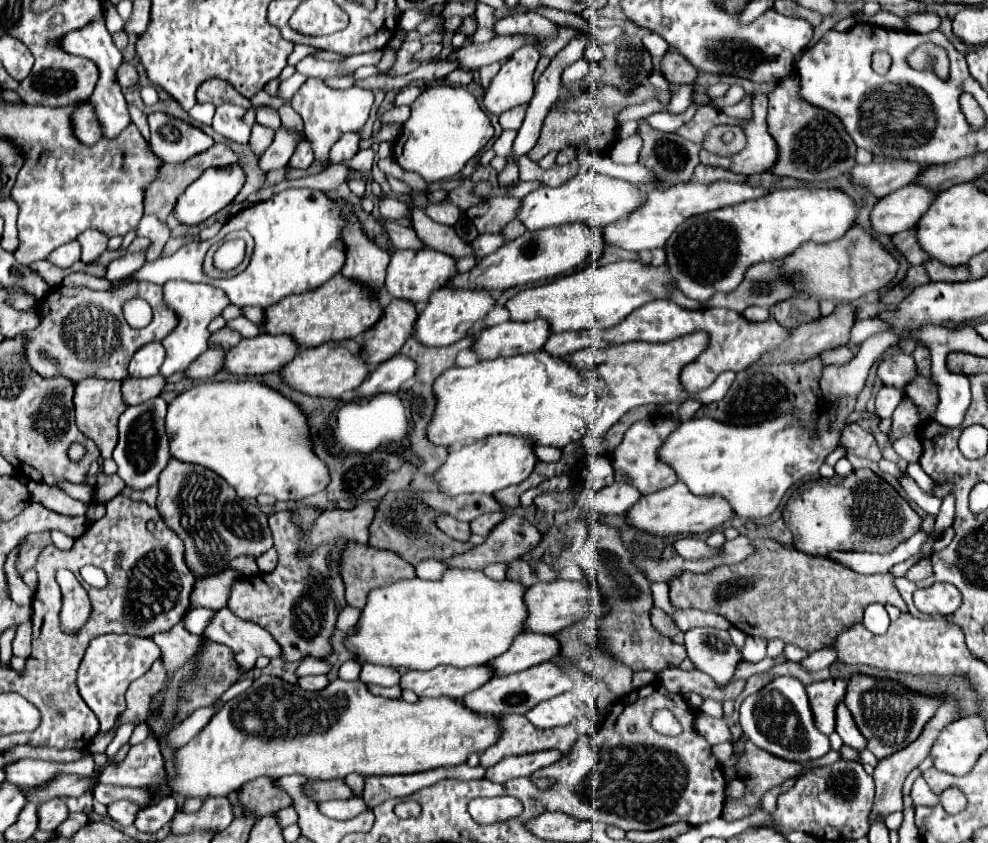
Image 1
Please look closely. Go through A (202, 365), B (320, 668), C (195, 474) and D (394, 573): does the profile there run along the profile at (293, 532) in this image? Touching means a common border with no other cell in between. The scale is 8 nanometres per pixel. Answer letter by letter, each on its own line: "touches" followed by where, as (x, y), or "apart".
A: apart
B: touches (312, 656)
C: touches (271, 533)
D: touches (340, 570)

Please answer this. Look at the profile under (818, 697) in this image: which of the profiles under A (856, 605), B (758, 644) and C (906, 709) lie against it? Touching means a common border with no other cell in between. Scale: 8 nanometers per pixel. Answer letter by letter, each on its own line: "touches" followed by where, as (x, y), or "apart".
A: apart
B: apart
C: touches (845, 691)

